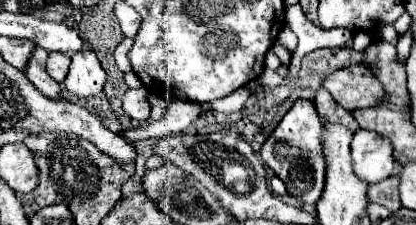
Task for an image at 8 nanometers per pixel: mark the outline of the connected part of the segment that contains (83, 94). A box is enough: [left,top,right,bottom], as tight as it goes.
[64,49,106,99]

